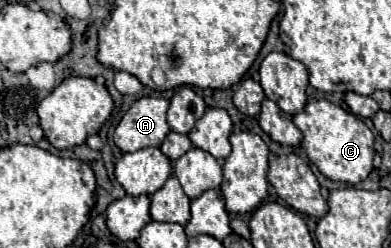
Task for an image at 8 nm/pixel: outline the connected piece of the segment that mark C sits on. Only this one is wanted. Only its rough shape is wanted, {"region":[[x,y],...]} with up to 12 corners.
{"region":[[312,100],[294,118],[330,180],[372,172],[374,134],[352,112]]}

